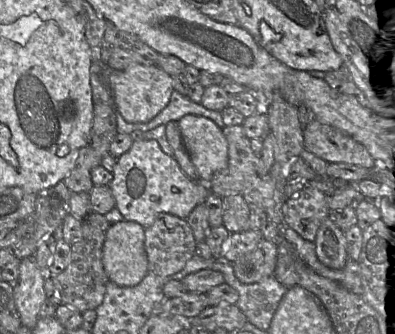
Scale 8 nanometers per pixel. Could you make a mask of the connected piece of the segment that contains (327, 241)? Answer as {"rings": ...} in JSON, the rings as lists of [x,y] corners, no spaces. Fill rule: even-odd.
{"rings":[[[330,217],[320,225],[314,244],[319,261],[331,269],[342,269],[349,259],[345,234]]]}

